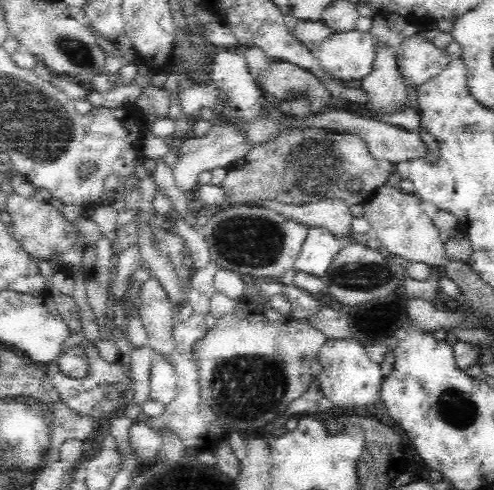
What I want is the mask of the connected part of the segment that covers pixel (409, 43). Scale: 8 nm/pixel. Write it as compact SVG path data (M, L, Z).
M417 34L405 38L401 48L397 50L397 62L405 78L405 84L409 88L419 88L421 84L445 72L447 66L453 62L453 58L447 54L447 50L437 48L427 38Z

